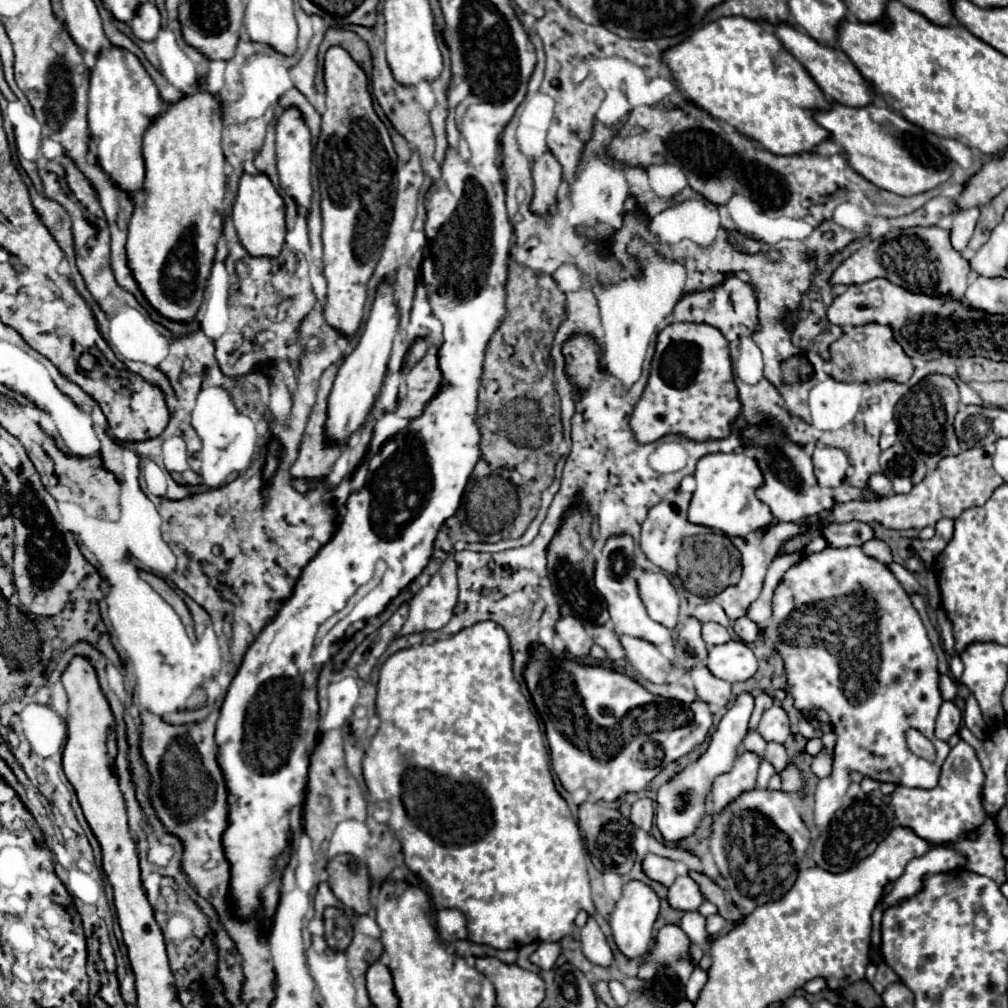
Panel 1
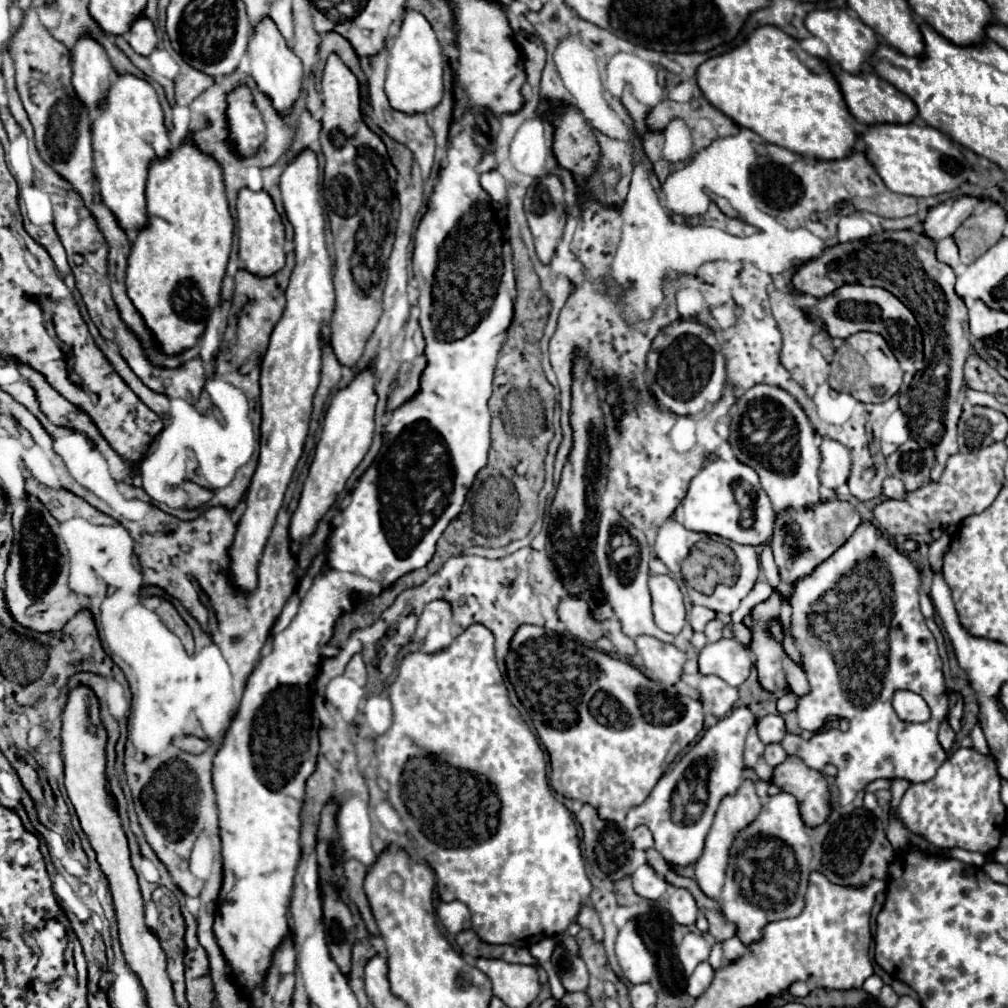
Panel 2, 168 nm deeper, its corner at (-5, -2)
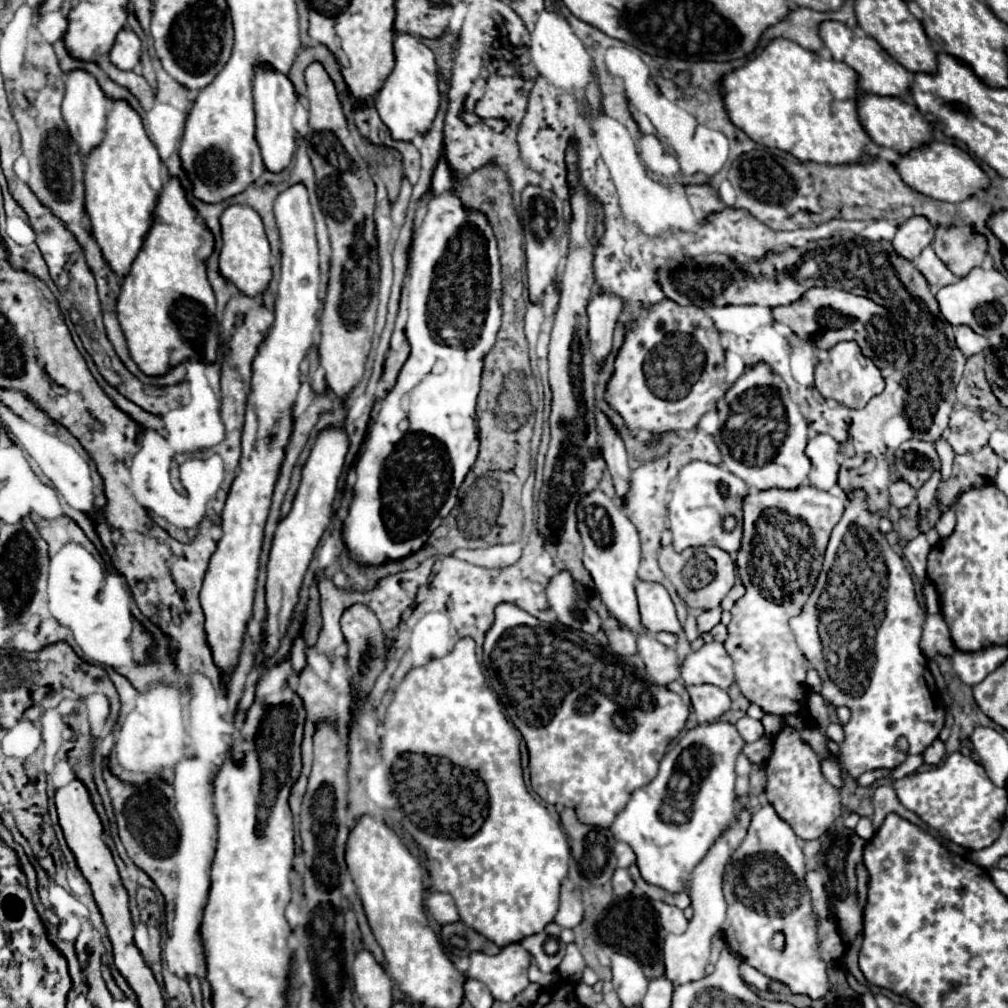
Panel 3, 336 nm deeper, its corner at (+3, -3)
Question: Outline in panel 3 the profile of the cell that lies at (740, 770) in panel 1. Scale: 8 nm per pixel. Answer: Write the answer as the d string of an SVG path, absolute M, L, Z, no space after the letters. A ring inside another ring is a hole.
M743 808L741 812L737 812L737 818L733 820L731 828L727 828L727 832L723 832L723 836L719 836L719 840L715 840L715 844L709 848L707 856L695 866L695 872L691 874L687 894L691 896L691 902L693 902L691 906L695 910L693 920L689 922L689 928L685 934L681 934L681 936L667 934L665 944L663 944L665 976L669 980L673 980L675 986L681 986L681 984L687 984L693 980L701 980L705 976L703 970L709 964L711 938L721 930L721 924L725 920L725 910L727 910L727 902L725 902L723 892L721 892L723 870L725 870L725 864L729 862L731 852L741 844L743 836L747 836L749 824L751 824L751 812L747 808Z

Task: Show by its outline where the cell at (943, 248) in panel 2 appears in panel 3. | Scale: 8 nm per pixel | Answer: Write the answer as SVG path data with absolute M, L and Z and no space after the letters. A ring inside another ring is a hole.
M927 246L919 254L919 258L915 260L915 266L925 274L925 278L929 280L929 286L931 286L933 292L939 290L939 288L943 288L943 286L947 286L947 284L953 284L957 280L955 274L935 256L935 252L933 252L931 246Z

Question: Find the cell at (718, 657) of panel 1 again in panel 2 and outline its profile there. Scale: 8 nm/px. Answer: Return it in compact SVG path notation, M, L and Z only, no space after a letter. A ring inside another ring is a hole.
M719 639L707 643L699 653L699 673L717 675L727 685L739 687L751 673L751 655L745 645L735 639Z

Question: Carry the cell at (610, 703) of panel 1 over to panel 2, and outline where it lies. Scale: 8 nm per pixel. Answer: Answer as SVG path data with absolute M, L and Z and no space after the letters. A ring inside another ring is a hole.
M521 625L509 645L507 679L549 753L551 787L563 797L589 803L601 819L619 823L631 807L647 799L675 755L699 735L703 729L703 707L685 695L665 695L655 681L647 679L631 663L567 637L545 627Z

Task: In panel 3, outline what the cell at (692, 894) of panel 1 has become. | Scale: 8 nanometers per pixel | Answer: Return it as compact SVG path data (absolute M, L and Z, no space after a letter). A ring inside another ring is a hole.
M655 902L655 910L659 912L659 920L661 926L671 932L671 934L683 934L687 930L687 918L683 914L683 910L679 910L677 906L669 906L665 902Z

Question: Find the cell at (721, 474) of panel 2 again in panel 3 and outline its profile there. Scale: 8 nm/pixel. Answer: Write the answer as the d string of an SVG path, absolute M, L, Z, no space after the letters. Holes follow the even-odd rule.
M689 462L677 476L673 486L673 500L669 502L669 518L673 532L673 546L677 552L689 546L705 546L713 542L729 554L737 554L743 538L743 496L747 496L747 484L709 462ZM725 516L735 516L737 526L731 532L723 530Z

